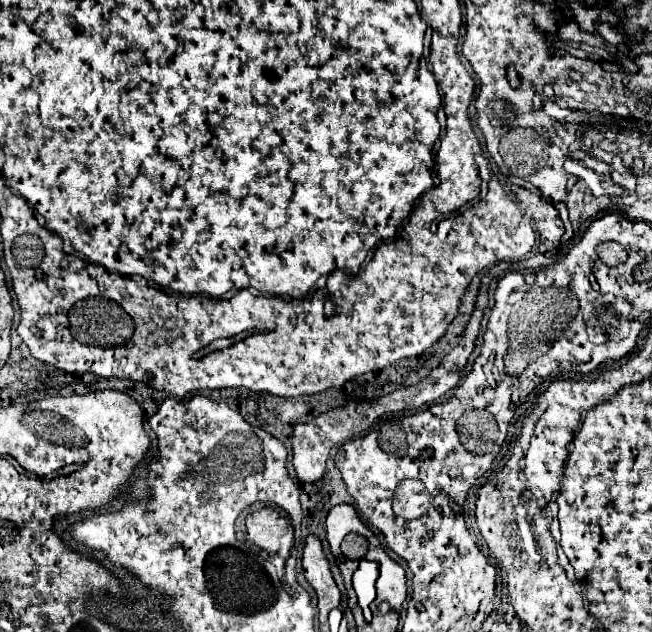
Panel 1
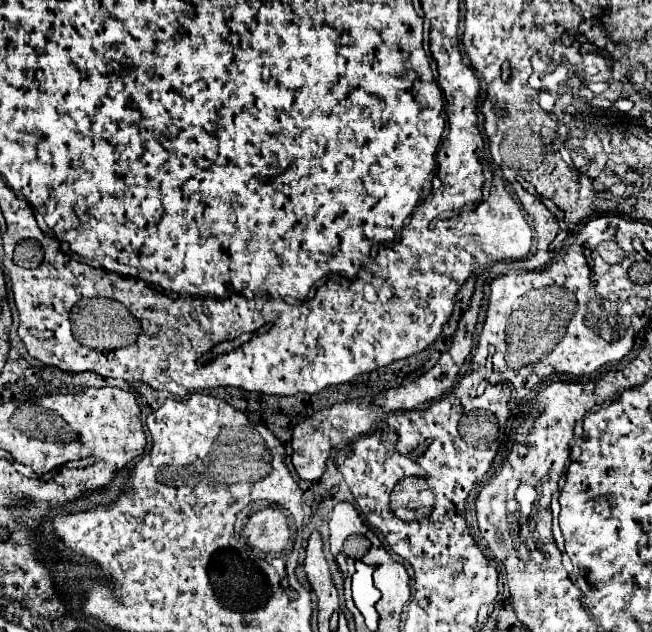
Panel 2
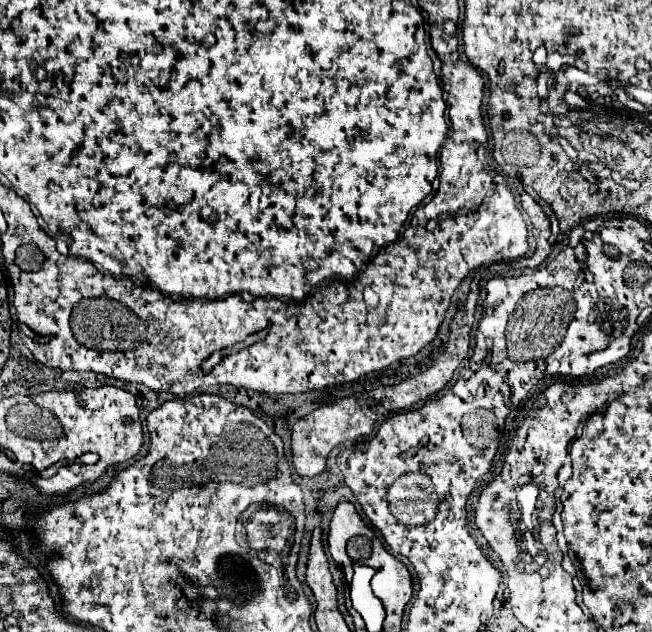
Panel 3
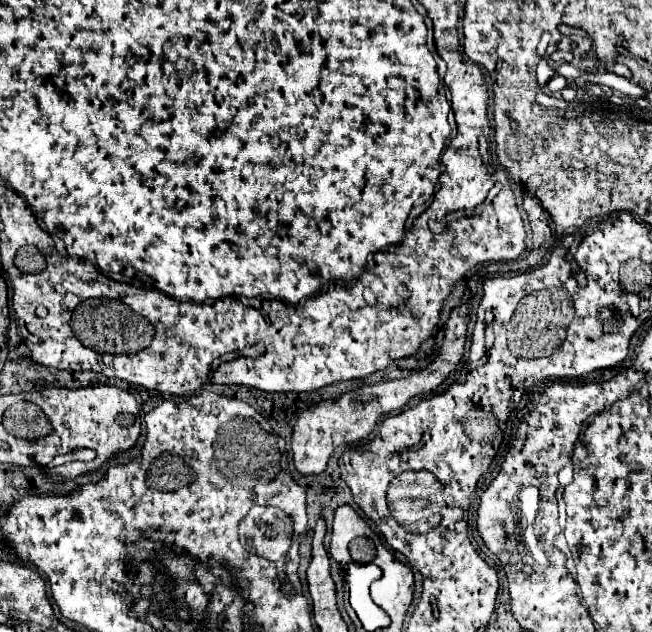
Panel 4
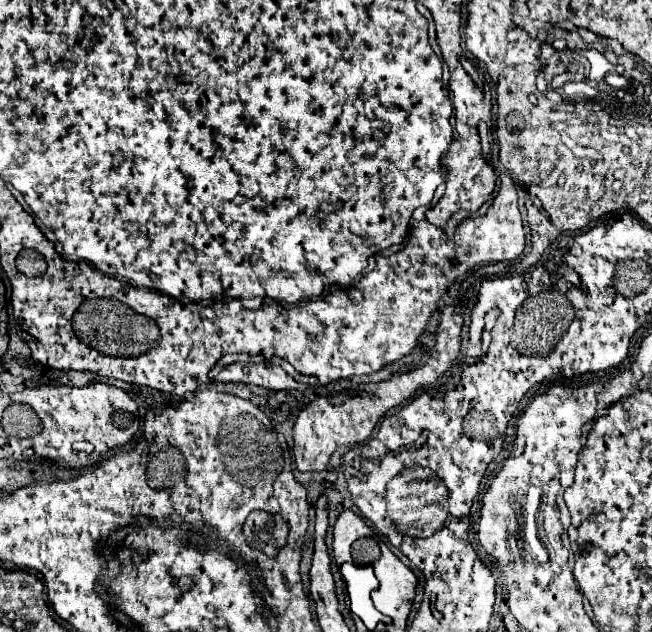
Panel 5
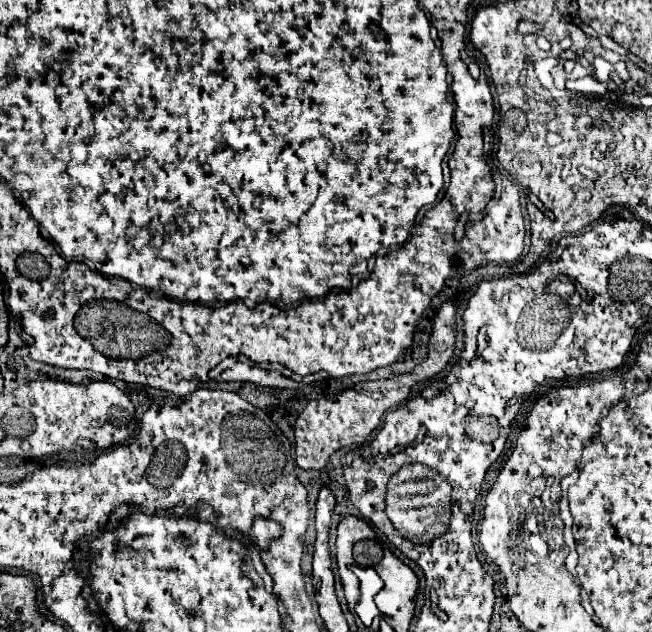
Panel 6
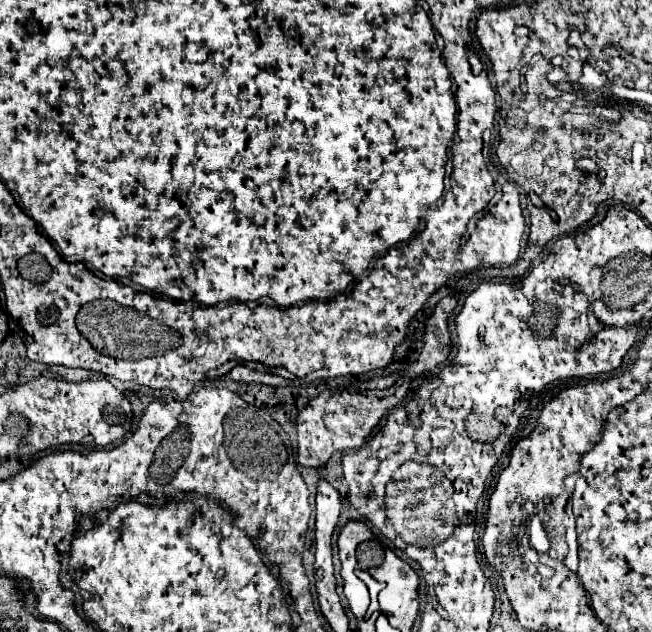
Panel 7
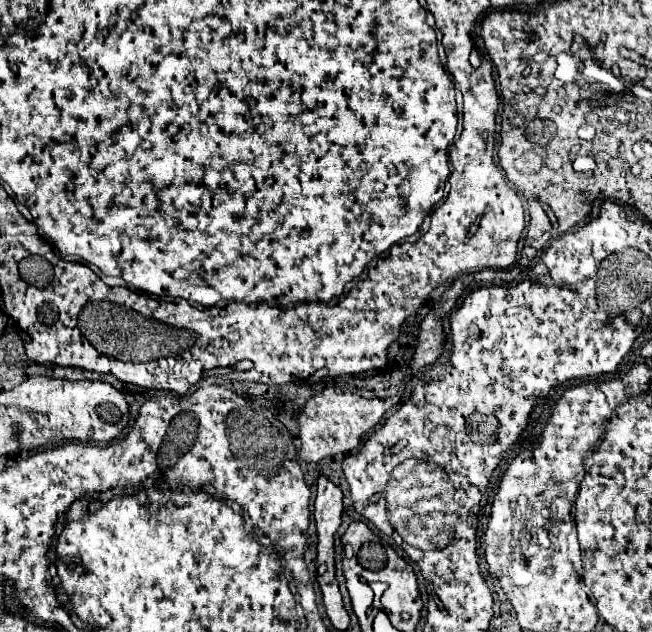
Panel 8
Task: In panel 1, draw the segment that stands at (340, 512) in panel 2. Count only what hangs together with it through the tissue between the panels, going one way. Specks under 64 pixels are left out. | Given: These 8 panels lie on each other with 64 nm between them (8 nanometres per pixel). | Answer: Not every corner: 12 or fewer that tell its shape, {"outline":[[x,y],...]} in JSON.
{"outline":[[350,504],[328,512],[328,538],[344,538],[350,532],[376,538]]}

